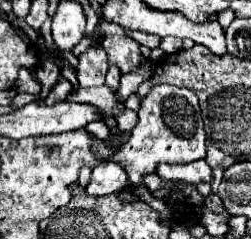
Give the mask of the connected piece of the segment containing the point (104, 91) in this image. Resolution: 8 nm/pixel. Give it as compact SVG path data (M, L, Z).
M101 85L101 87L93 87L93 89L83 89L83 87L77 87L69 93L69 97L65 101L71 101L71 103L89 103L89 105L95 105L99 107L101 111L105 113L111 113L113 117L117 117L125 107L117 101L117 97L113 97L111 89L107 85Z

